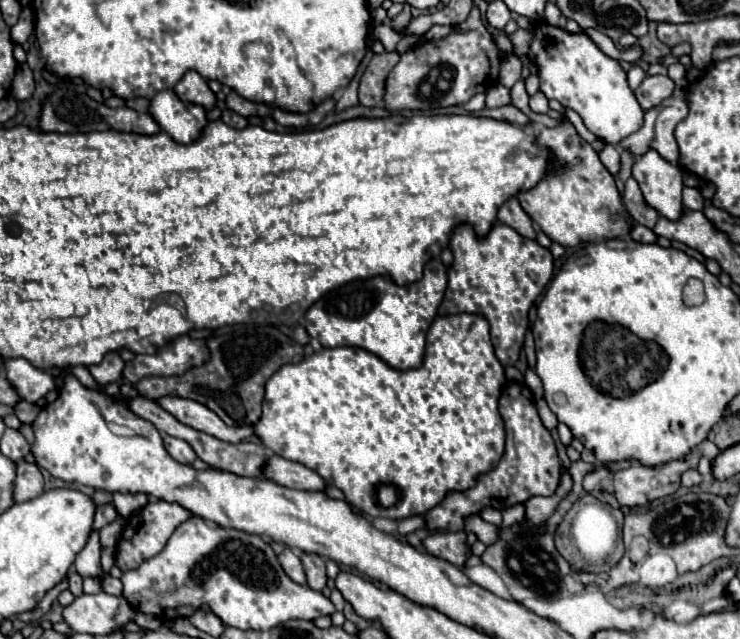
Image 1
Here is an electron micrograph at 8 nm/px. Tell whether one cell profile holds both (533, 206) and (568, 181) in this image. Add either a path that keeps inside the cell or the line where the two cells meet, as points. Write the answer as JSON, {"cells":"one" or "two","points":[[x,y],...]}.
{"cells":"one","points":[[562,204]]}

